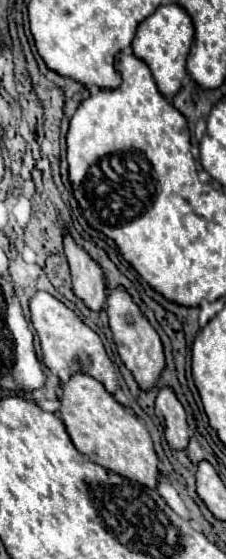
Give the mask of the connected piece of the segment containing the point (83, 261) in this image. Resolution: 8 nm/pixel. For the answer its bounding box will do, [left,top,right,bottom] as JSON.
[62,228,106,310]

